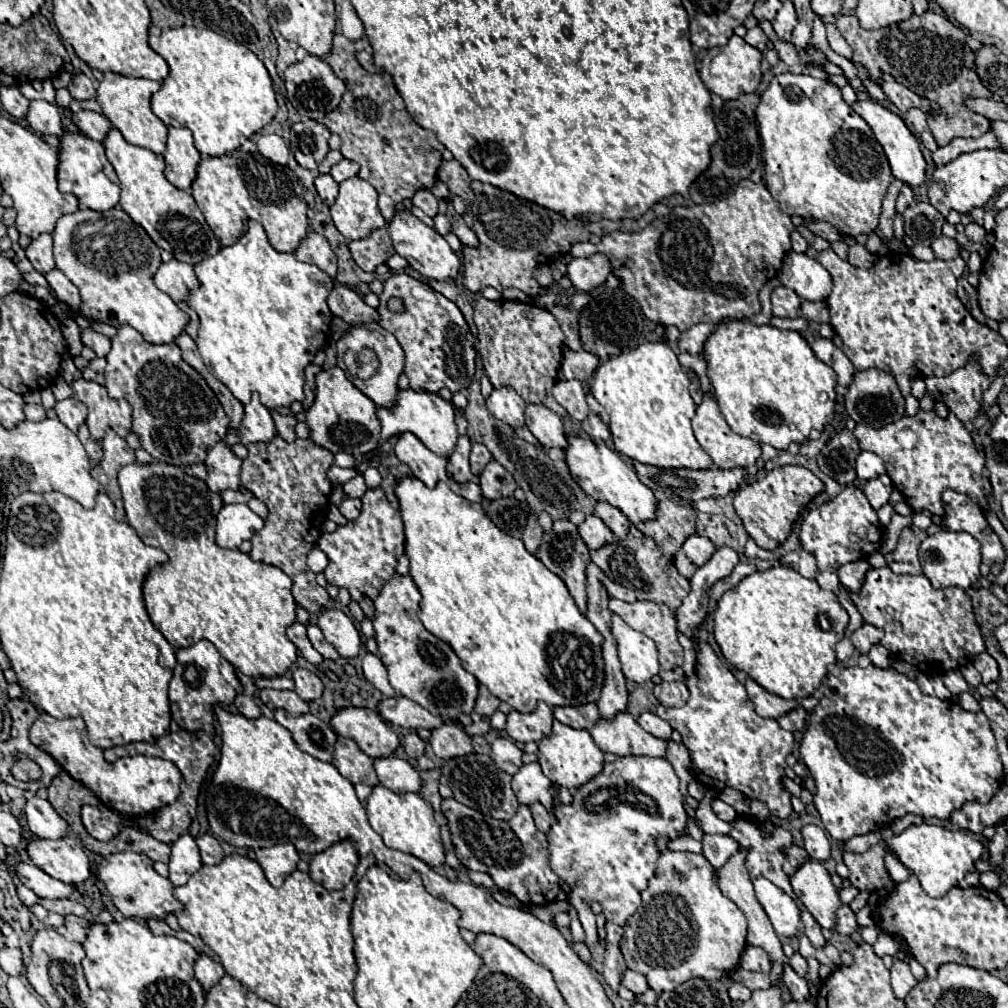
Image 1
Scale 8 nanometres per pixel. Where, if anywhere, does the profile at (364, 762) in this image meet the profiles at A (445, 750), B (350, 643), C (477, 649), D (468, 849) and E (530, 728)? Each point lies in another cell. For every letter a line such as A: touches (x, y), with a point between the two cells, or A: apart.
A: apart
B: apart
C: apart
D: apart
E: apart

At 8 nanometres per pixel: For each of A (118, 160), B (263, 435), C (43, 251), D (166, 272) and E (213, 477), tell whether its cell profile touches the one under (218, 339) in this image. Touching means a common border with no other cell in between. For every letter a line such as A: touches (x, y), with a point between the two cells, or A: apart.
A: touches (208, 258)
B: touches (259, 400)
C: apart
D: touches (198, 283)
E: apart

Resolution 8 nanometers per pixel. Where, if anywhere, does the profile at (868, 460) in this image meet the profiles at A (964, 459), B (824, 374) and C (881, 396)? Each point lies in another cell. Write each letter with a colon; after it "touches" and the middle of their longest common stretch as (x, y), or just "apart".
A: touches (879, 456)
B: apart
C: apart

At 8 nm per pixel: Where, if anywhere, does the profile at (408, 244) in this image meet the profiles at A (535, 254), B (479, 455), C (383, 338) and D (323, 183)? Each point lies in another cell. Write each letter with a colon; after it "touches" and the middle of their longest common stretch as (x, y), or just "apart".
A: touches (461, 265)
B: apart
C: apart
D: apart

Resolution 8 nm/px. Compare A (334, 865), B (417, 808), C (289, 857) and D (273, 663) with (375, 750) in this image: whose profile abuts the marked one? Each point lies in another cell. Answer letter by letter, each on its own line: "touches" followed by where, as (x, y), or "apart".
A: apart
B: apart
C: apart
D: apart

